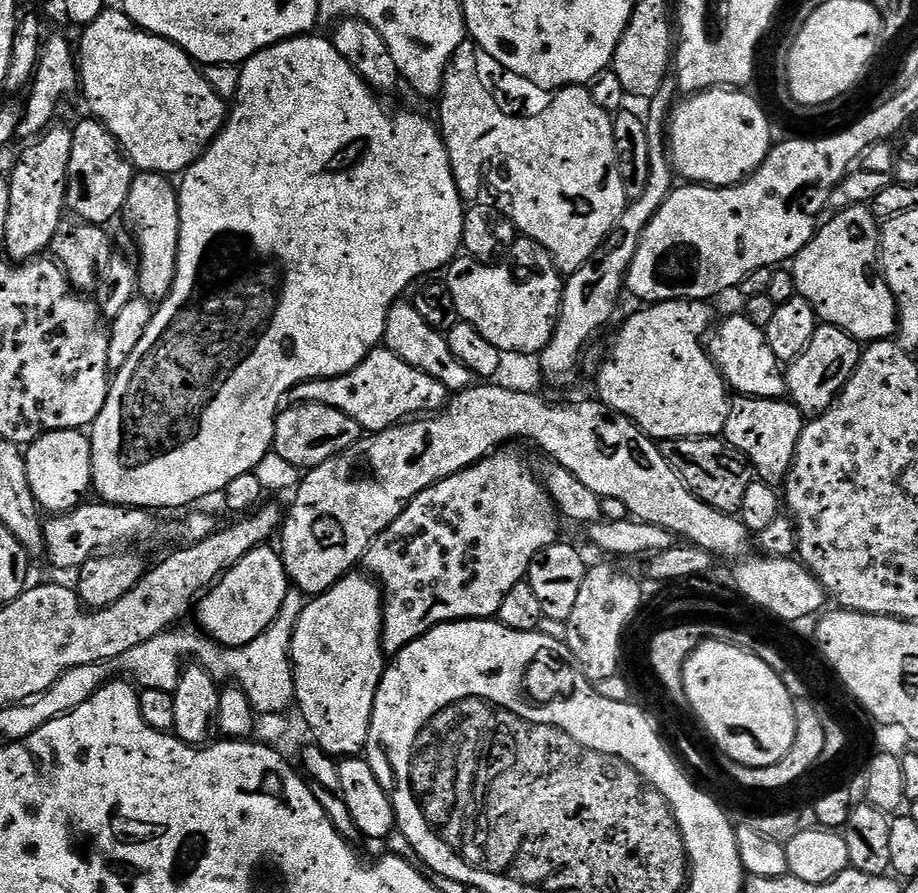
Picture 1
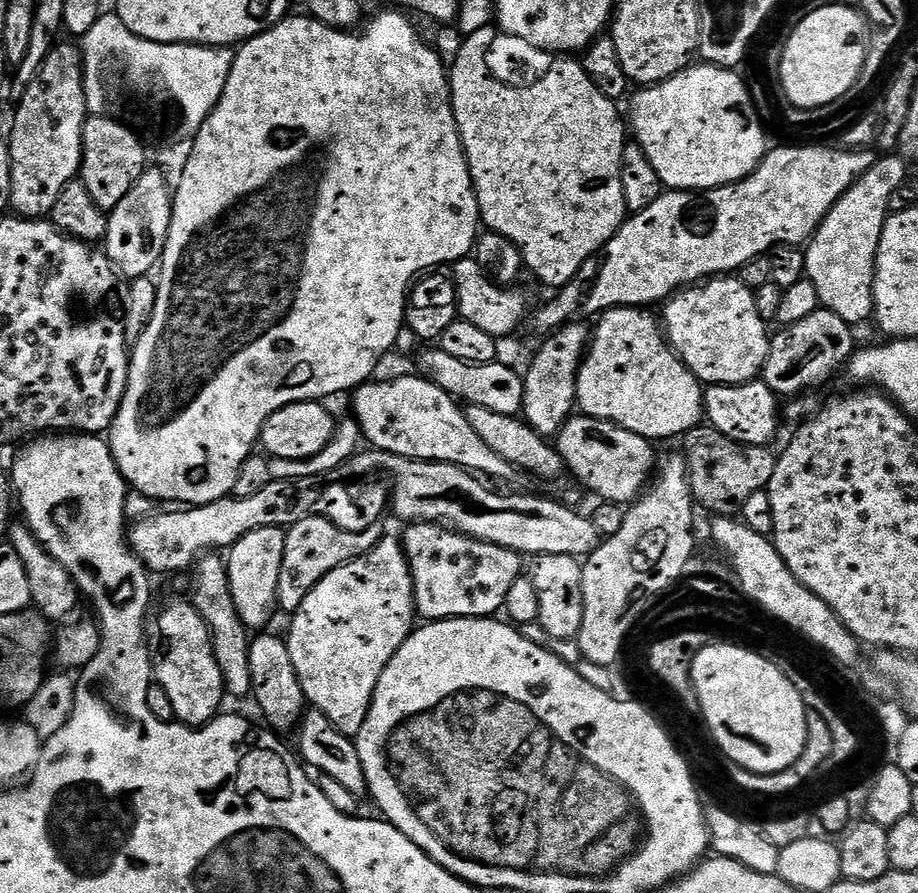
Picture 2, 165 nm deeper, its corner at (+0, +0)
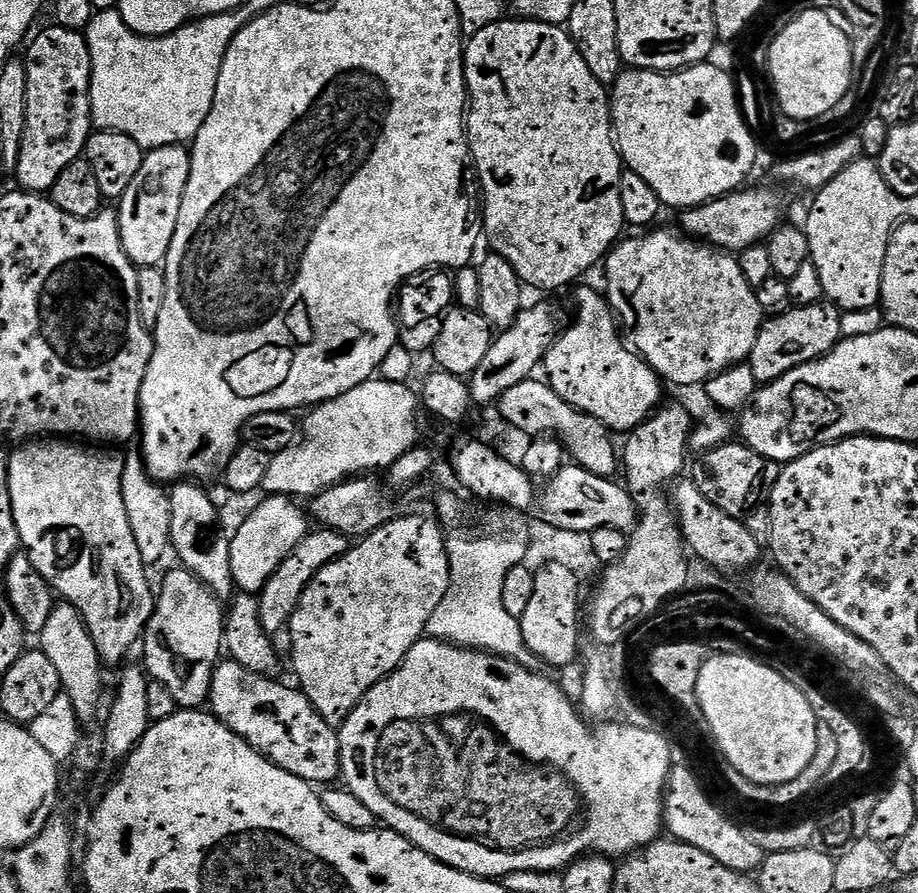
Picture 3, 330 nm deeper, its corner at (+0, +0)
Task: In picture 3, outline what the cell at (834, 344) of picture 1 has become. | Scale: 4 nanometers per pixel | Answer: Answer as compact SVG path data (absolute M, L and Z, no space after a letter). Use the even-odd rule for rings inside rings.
M821 302L793 307L786 314L765 319L760 328L758 342L754 342L754 350L749 354L746 363L754 370L757 385L773 384L782 374L794 370L803 364L821 360L827 352L839 344L842 337L842 312L831 302Z

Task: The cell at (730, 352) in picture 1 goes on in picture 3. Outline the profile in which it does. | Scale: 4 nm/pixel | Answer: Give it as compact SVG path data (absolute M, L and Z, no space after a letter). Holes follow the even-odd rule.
M656 230L633 235L636 236L633 240L621 239L608 253L603 265L604 276L608 279L608 306L627 343L655 370L661 381L668 383L669 380L684 388L703 385L719 372L747 361L766 317L762 306L758 306L756 289L746 282L746 274L742 274L742 266L735 255L697 242L679 231L652 231Z

